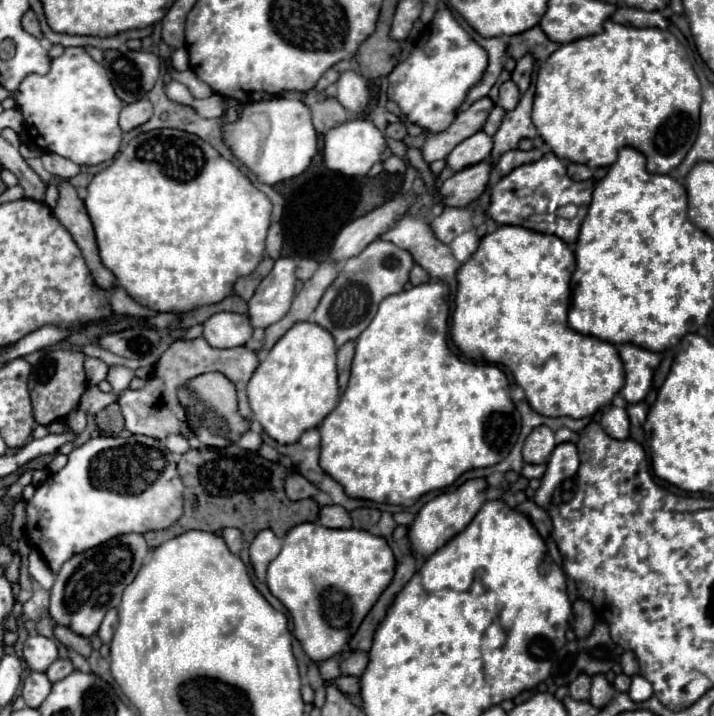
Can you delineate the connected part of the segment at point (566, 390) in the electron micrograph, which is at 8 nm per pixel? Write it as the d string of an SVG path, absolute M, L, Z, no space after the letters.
M500 226L496 232L486 234L480 240L478 250L458 270L456 310L452 314L452 340L454 340L454 344L460 348L460 352L466 358L470 358L470 360L474 360L478 364L502 364L502 366L510 368L510 372L514 374L514 380L524 388L528 404L538 414L548 416L548 418L556 418L556 416L586 418L586 416L592 416L596 410L600 410L602 406L606 406L614 398L614 394L620 390L620 386L624 386L624 366L620 366L620 356L618 356L616 346L610 344L610 342L592 338L592 336L582 336L582 334L578 334L578 332L568 328L568 320L566 318L568 318L568 306L570 306L570 278L572 278L572 270L574 268L576 268L574 252L560 238L556 238L552 234L542 234L542 232L528 230L524 226Z

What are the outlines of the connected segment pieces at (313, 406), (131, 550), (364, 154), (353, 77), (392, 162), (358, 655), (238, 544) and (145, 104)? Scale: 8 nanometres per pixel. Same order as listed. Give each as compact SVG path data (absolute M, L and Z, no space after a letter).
M310 322L294 324L252 374L248 400L254 418L278 444L294 444L306 430L316 428L338 402L336 344L332 334Z
M122 534L72 556L56 574L56 582L50 590L50 618L80 636L92 636L98 632L104 614L120 604L124 588L134 580L148 552L150 548L142 534Z
M350 118L338 128L332 128L324 134L324 164L330 170L342 172L346 176L366 176L372 164L380 162L380 154L386 148L386 140L382 138L380 130L370 122L362 118Z
M342 72L340 80L336 82L336 100L350 114L364 114L370 102L366 78L358 72Z
M390 156L390 158L384 162L384 170L386 170L386 172L392 172L392 174L404 174L404 172L406 172L406 164L404 164L402 158L398 158L398 156Z
M352 652L342 662L342 674L360 676L366 670L366 666L368 666L368 654L366 652Z
M224 528L224 534L222 534L226 546L230 548L232 554L240 554L240 550L244 548L244 540L242 540L242 532L238 528Z
M138 100L134 104L126 104L120 114L122 132L130 132L130 130L142 126L144 122L148 122L152 118L152 114L154 114L154 110L148 100Z

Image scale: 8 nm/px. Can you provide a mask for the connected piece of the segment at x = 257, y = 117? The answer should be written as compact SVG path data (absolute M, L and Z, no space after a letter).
M272 98L246 104L236 122L222 122L222 130L226 146L230 146L234 156L240 158L264 184L278 184L300 176L318 152L312 110L304 106L302 98Z

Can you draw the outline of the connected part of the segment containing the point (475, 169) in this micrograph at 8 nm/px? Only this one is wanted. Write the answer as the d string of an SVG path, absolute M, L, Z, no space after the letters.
M484 160L484 162L478 162L474 166L468 166L468 168L456 172L440 188L440 196L442 196L444 204L454 206L454 208L470 206L470 202L478 200L484 194L486 186L490 182L492 170L494 170L494 162Z

